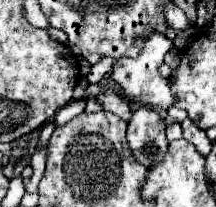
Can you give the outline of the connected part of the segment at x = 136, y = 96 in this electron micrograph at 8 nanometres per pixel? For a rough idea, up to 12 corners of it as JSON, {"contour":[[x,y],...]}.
{"contour":[[154,31],[138,57],[114,61],[112,79],[128,101],[174,105],[158,73],[172,41]]}

